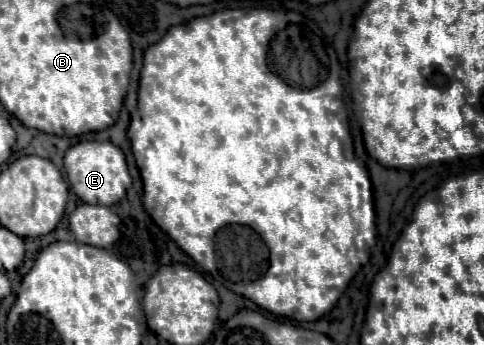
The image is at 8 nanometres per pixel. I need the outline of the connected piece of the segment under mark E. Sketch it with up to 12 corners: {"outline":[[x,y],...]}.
{"outline":[[83,140],[63,158],[73,192],[113,206],[131,186],[123,152]]}

